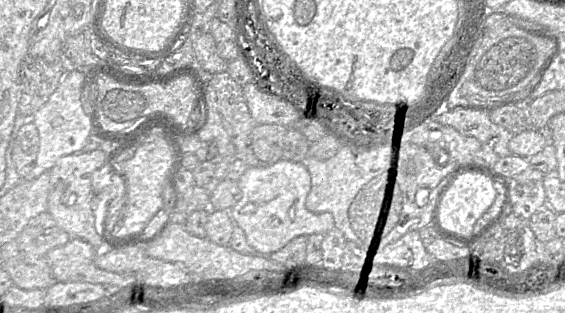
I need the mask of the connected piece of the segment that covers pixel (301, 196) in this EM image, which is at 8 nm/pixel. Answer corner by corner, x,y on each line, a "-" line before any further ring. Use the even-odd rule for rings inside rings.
281,159
269,167
248,167
237,182
242,197
229,212
257,254
271,255
296,237
325,235
335,228
330,213
312,213
306,209
311,178
302,162

